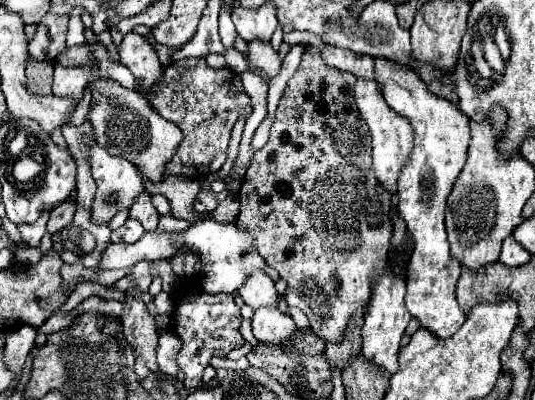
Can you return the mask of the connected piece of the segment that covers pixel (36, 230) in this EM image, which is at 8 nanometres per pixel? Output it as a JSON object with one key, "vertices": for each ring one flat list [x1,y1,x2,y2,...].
{"vertices":[[43,213,35,223,27,225,27,223,21,223,18,225,18,229,23,242,29,247,38,247,44,234,46,233,47,219,49,219,49,213]]}

